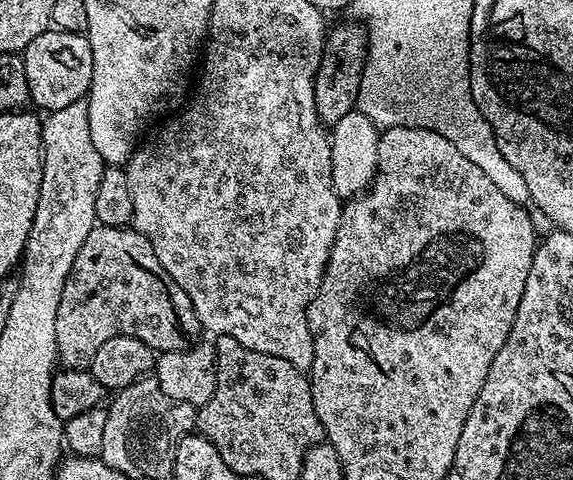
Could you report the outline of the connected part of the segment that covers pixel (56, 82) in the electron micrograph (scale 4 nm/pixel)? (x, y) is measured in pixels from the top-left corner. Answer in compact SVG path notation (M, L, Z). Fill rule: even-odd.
M50 28L42 32L42 36L30 40L22 57L26 64L28 97L33 107L41 106L36 108L51 112L81 101L87 95L94 76L94 52L90 52L87 33L75 34Z

